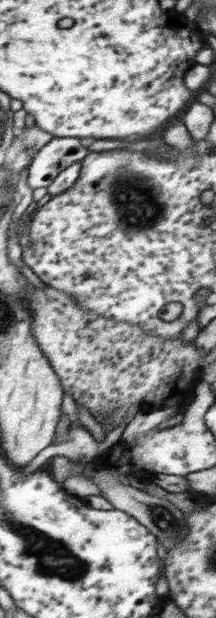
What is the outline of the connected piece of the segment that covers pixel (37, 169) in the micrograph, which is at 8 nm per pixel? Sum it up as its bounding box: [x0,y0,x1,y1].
[29,138,91,189]

